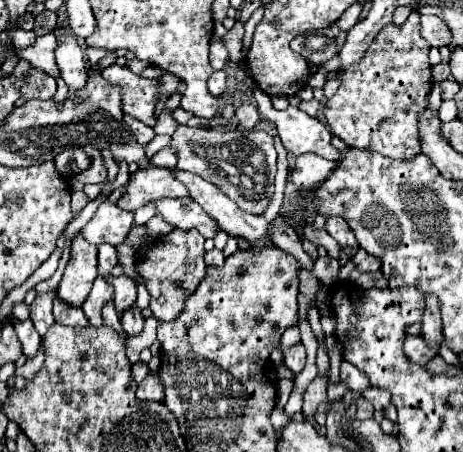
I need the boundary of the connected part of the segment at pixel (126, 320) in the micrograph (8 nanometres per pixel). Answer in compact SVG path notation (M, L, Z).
M139 307L127 309L127 313L121 315L121 325L123 325L123 329L125 329L125 333L129 337L139 335L143 331L143 315L141 315L141 309Z

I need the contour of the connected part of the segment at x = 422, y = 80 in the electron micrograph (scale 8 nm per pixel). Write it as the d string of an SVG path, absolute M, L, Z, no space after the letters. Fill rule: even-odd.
M411 11L403 27L383 27L377 33L373 45L367 49L365 57L343 73L341 89L337 89L337 93L325 103L325 119L333 135L343 139L349 147L371 149L391 159L415 157L421 151L417 115L427 105L427 97L433 85L429 49L431 45L419 35L419 11Z

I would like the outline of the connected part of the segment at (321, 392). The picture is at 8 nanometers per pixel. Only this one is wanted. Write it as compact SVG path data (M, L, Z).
M317 375L309 383L309 387L305 389L305 397L303 399L305 399L305 403L303 403L303 415L305 415L307 421L313 421L317 407L321 403L329 403L329 399L327 399L327 379L321 377L321 375Z

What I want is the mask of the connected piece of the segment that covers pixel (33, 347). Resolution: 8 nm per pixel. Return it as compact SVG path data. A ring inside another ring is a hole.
M25 319L25 321L15 321L15 333L23 345L23 355L25 357L35 357L39 347L41 347L41 337L39 333L35 331L31 319Z

